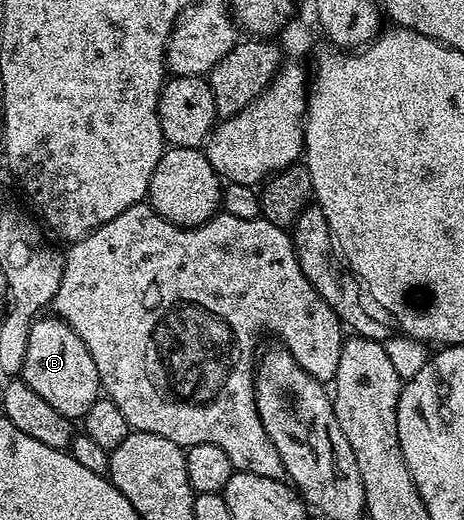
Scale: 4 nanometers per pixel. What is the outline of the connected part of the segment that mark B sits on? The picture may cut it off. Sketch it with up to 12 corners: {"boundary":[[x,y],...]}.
{"boundary":[[58,317],[29,329],[21,378],[82,420],[101,398],[85,341]]}

